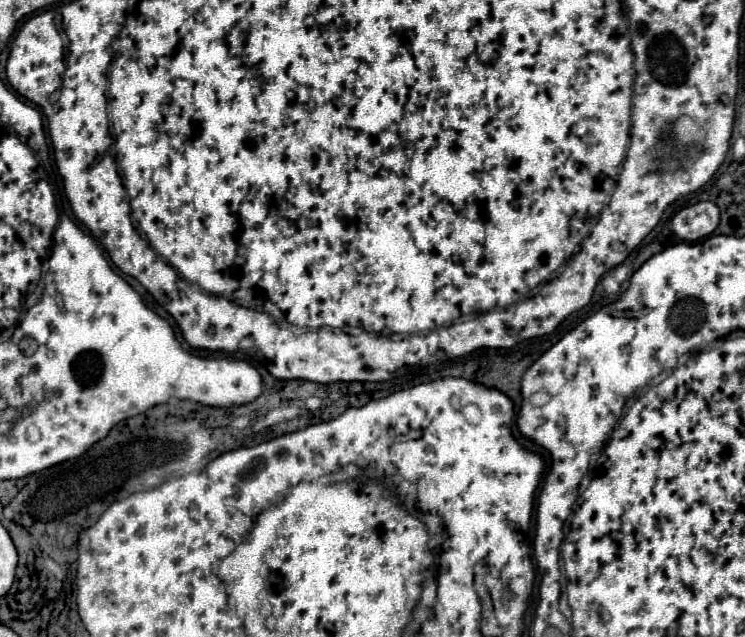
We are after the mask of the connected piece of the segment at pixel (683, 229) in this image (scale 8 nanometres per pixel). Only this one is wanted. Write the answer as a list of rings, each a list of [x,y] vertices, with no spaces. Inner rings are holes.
[[[698,202],[694,206],[682,208],[672,218],[672,230],[686,242],[698,242],[716,230],[718,216],[720,212],[714,202]]]

